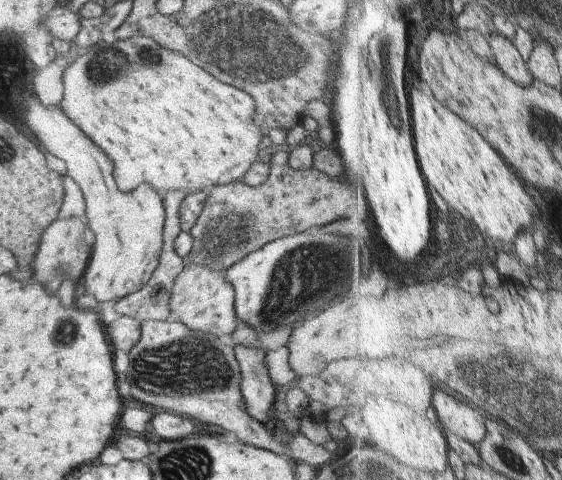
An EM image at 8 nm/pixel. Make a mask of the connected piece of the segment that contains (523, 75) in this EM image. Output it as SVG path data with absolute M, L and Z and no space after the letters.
M498 31L489 40L495 53L496 63L502 71L508 73L520 85L526 85L526 87L532 85L536 77L515 42L510 41Z

